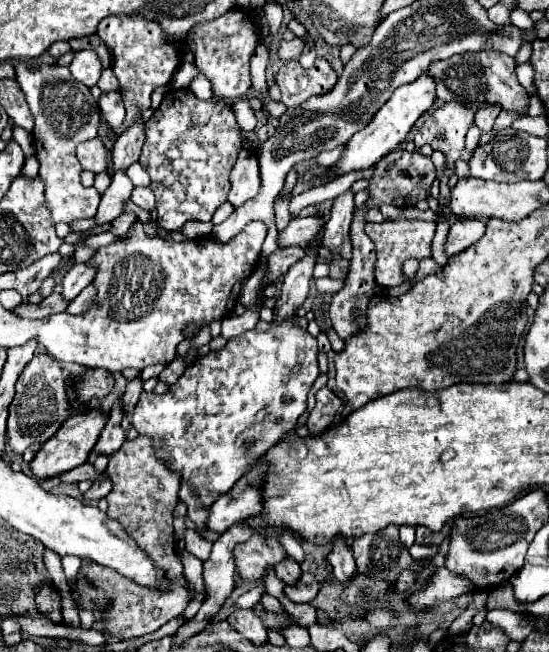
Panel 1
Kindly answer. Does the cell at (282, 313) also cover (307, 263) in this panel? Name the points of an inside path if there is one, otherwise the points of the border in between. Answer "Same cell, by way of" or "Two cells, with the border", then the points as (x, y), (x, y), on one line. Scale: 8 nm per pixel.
Same cell, by way of (290, 306), (291, 278)

